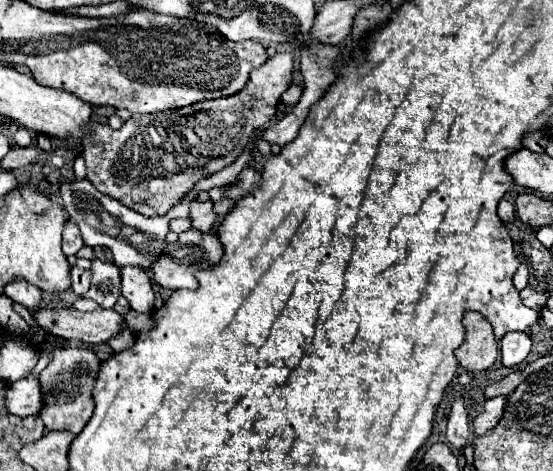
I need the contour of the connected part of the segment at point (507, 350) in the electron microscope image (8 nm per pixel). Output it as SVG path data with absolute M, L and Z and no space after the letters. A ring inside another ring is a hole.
M508 332L500 340L500 362L506 368L512 368L526 360L528 352L532 348L532 340L528 332Z

